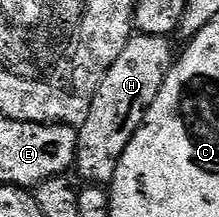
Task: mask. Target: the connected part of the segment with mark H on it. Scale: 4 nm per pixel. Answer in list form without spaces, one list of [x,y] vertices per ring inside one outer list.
[[[131,34],[128,45],[124,45],[120,57],[112,61],[108,73],[92,97],[90,112],[86,120],[77,128],[78,148],[74,158],[74,167],[86,185],[109,185],[116,177],[116,165],[128,149],[128,141],[140,129],[152,101],[160,93],[171,67],[176,62],[176,47],[164,35]]]

